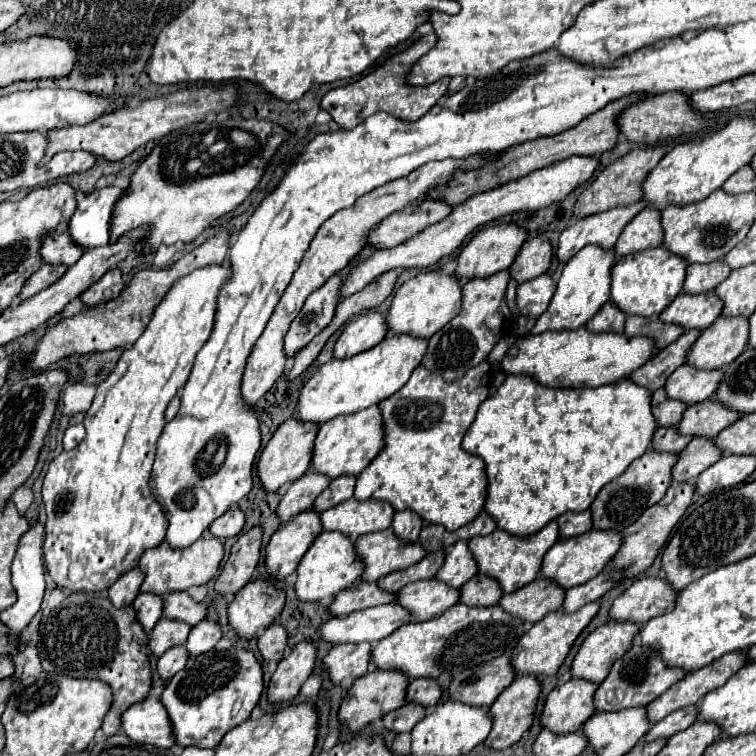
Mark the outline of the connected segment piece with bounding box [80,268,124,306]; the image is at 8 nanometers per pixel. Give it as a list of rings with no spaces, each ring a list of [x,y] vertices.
[[[118,268],[108,270],[96,284],[92,284],[88,290],[84,290],[80,294],[80,300],[84,306],[96,306],[102,302],[108,302],[112,298],[116,298],[120,292],[124,290],[124,282],[122,282],[122,272]]]

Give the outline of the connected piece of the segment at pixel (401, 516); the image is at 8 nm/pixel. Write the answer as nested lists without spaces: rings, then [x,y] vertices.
[[[402,510],[394,514],[394,522],[392,528],[396,532],[396,536],[408,540],[408,542],[416,542],[418,534],[422,530],[422,518],[416,512],[410,510]]]

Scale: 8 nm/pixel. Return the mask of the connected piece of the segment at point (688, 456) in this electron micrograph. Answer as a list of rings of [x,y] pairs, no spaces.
[[[698,436],[684,448],[684,452],[680,452],[672,478],[676,482],[692,482],[720,458],[722,458],[722,450],[718,450],[714,438]]]

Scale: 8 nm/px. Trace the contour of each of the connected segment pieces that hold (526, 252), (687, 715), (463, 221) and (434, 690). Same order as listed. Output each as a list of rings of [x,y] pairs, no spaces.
[[[528,238],[518,258],[510,266],[510,272],[512,272],[512,278],[518,284],[522,284],[530,278],[544,274],[550,268],[550,264],[552,264],[552,244],[542,238]]]
[[[686,706],[682,710],[676,710],[672,714],[668,714],[666,718],[662,718],[660,722],[656,722],[650,732],[646,734],[644,740],[658,740],[658,738],[670,738],[676,732],[686,730],[688,726],[692,726],[696,722],[696,714],[698,714],[698,706]]]
[[[572,156],[568,160],[556,162],[552,166],[546,166],[542,170],[536,170],[520,180],[502,184],[494,190],[476,194],[472,198],[468,198],[464,204],[456,206],[452,210],[450,216],[446,216],[444,220],[430,224],[428,228],[424,228],[422,232],[418,232],[416,236],[412,236],[410,240],[406,240],[402,246],[394,246],[390,250],[378,250],[372,256],[368,256],[366,260],[360,260],[356,264],[350,266],[350,272],[346,274],[346,280],[340,286],[340,298],[346,298],[358,290],[362,290],[364,286],[368,286],[374,278],[378,278],[380,274],[388,272],[388,270],[396,270],[396,268],[428,268],[434,266],[442,256],[452,254],[466,238],[466,234],[472,234],[478,226],[492,222],[500,216],[512,214],[512,212],[520,212],[520,210],[538,210],[544,206],[550,206],[562,198],[566,198],[576,186],[580,186],[582,182],[586,182],[592,172],[598,168],[598,160],[590,158],[590,156]]]
[[[430,678],[412,680],[408,686],[408,702],[434,708],[440,702],[440,698],[442,698],[442,686],[436,680],[430,680]]]

